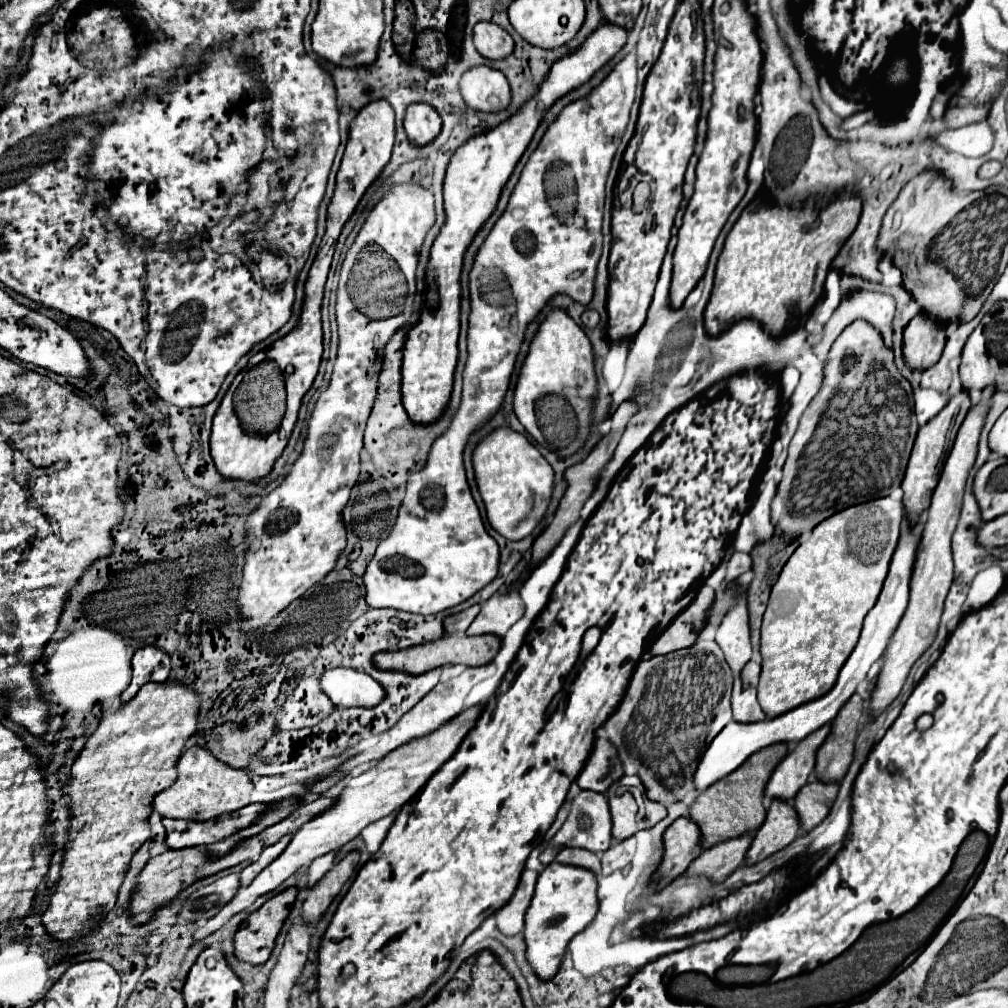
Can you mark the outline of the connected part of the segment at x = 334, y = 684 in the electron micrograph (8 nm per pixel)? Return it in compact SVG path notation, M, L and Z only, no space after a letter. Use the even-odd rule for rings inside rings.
M362 669L326 671L320 687L336 707L376 707L386 697L384 687Z

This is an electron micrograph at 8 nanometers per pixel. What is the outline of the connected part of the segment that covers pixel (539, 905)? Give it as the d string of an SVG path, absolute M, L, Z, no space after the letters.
M552 861L540 873L532 903L526 911L526 927L524 927L528 959L538 977L550 979L556 975L568 941L576 933L586 929L596 917L598 913L596 889L598 889L596 873L584 867L560 865L558 861Z

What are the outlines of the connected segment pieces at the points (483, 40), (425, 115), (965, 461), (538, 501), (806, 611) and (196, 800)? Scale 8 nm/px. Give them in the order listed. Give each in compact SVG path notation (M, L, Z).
M478 23L474 27L474 45L478 53L490 61L506 59L514 51L512 37L494 23Z
M414 105L410 107L410 111L406 111L404 129L406 129L408 141L414 143L416 147L424 147L432 143L440 135L440 127L442 127L442 121L434 111L434 107Z
M986 387L980 395L980 401L976 405L970 407L966 419L962 421L954 447L944 463L942 469L942 481L938 481L934 495L932 495L932 503L928 507L928 517L924 521L924 531L922 531L922 539L918 545L918 553L916 553L916 563L914 563L914 571L912 571L912 581L910 581L910 603L908 609L896 629L896 633L892 635L892 643L886 649L886 661L884 667L878 675L878 683L876 689L872 693L870 699L870 713L878 715L882 713L900 693L910 667L914 665L914 661L930 647L930 643L934 641L938 623L940 623L940 615L942 615L942 607L944 607L944 599L948 595L948 589L952 585L954 579L954 563L952 563L952 535L956 531L958 525L958 517L960 517L960 509L962 509L962 499L964 499L964 489L966 489L966 479L968 473L976 461L976 451L978 451L978 437L980 431L984 427L984 419L988 415L990 409L990 399L994 397L996 389L994 387Z
M496 429L474 449L474 471L490 525L510 541L528 537L552 499L554 471L550 463L524 435L512 429Z
M890 497L878 499L878 511L886 511L886 515L890 515L890 543L882 547L882 555L878 555L874 563L862 563L858 555L850 555L850 543L846 543L846 527L850 527L850 519L854 519L858 511L862 511L862 505L838 511L830 519L824 519L824 523L818 523L812 529L810 537L802 541L792 553L792 557L786 561L778 581L770 591L766 613L762 619L762 673L758 681L758 701L766 717L782 715L810 699L822 697L830 689L830 685L834 685L842 663L848 659L860 637L866 613L874 607L880 595L884 577L888 573L890 557L898 543L904 509L900 501L894 501Z
M192 745L186 749L178 761L178 779L164 791L160 791L152 801L152 811L166 819L188 819L188 821L208 821L222 813L242 809L250 803L250 793L254 785L244 769L234 769L212 755L206 747Z

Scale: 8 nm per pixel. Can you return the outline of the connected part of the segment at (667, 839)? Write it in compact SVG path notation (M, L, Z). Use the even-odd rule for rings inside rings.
M678 817L666 831L664 831L664 861L662 861L662 879L654 879L660 887L666 879L674 879L682 875L688 865L702 853L702 839L700 829L690 817Z

